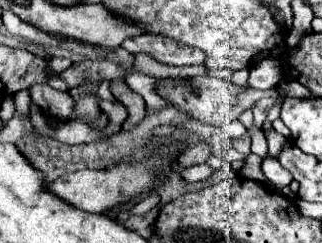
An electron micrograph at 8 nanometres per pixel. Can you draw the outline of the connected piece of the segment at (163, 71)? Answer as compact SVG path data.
M147 53L135 55L137 73L145 73L151 77L205 77L207 67L205 65L191 65L191 67L171 67L171 65L161 65L159 61L153 61L153 57L147 57Z

